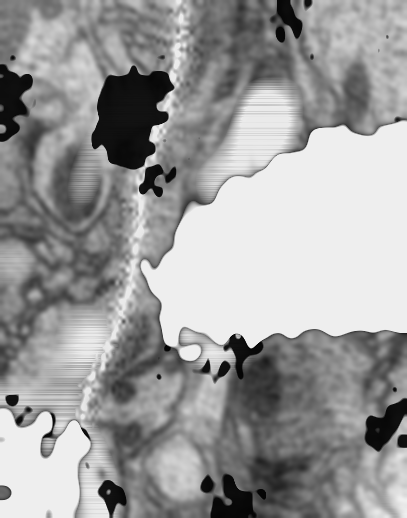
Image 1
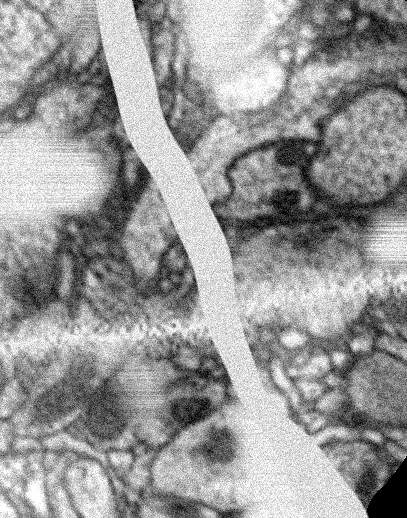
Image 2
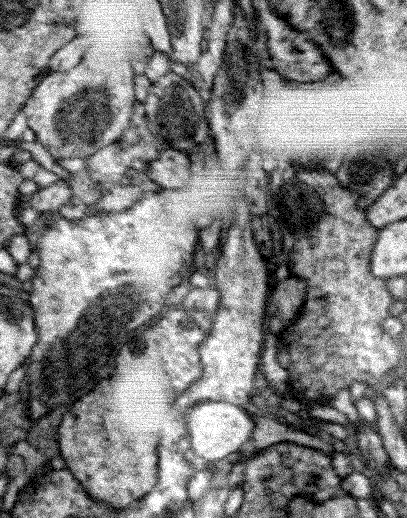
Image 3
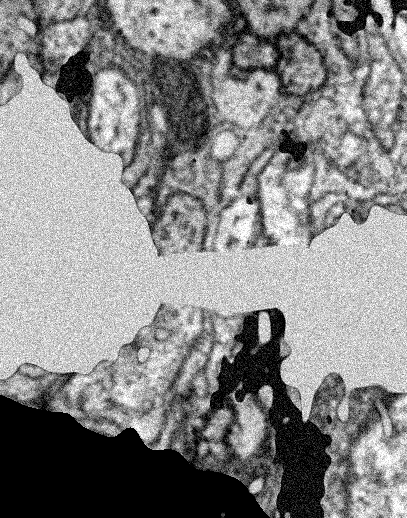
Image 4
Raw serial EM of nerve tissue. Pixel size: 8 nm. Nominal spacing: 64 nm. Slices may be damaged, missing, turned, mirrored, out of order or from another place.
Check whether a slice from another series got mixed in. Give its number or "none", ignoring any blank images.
4

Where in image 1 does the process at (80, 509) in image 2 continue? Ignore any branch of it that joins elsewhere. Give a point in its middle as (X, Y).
(113, 46)

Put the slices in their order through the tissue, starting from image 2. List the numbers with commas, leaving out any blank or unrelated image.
2, 3, 1

